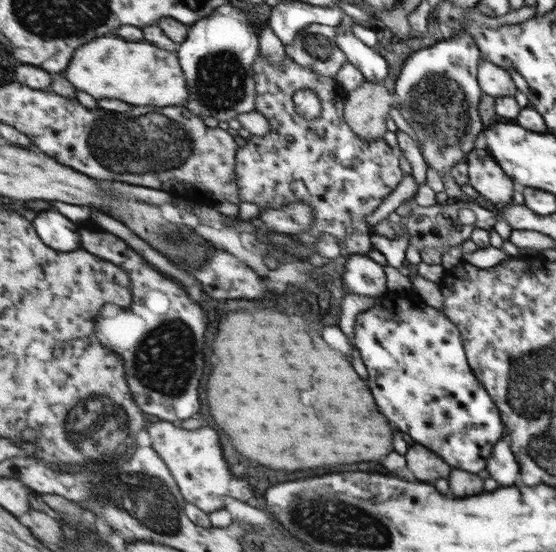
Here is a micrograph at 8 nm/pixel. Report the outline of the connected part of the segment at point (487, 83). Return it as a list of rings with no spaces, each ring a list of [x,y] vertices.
[[[481,59],[479,64],[477,80],[482,93],[491,97],[514,96],[516,87],[506,70],[486,61],[486,59]]]

